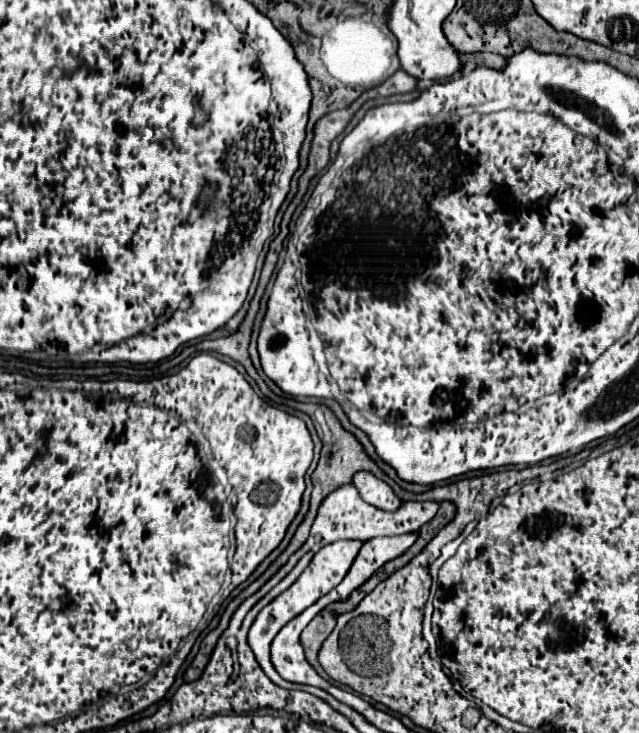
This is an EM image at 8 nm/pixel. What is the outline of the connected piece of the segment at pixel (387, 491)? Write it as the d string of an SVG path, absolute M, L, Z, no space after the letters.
M358 471L358 475L354 475L352 483L356 485L360 497L366 503L376 505L380 509L398 509L400 503L402 503L394 495L394 491L390 489L390 485L384 483L382 479L378 479L376 475L370 475L370 471Z

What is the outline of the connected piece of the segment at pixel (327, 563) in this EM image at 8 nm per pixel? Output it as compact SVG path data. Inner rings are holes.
M334 541L326 547L322 547L310 561L310 565L302 571L302 575L284 591L280 593L276 599L272 599L260 613L258 617L254 619L250 631L248 631L248 645L252 647L254 655L256 655L256 661L260 663L262 671L280 687L284 689L300 689L300 687L306 687L306 685L298 685L298 683L288 683L284 681L278 671L274 669L272 661L270 661L270 651L268 651L268 633L278 633L292 617L296 617L298 613L302 613L306 607L310 607L314 601L318 601L318 597L326 595L332 587L336 587L344 575L348 573L350 569L350 563L354 561L354 557L358 555L358 549L360 549L362 541Z

